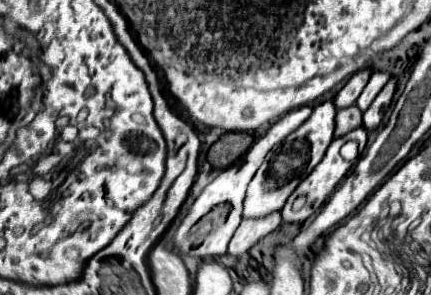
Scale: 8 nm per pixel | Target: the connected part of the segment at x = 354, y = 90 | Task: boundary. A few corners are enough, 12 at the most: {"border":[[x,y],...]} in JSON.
{"border":[[361,69],[335,95],[337,109],[353,105],[373,69]]}

